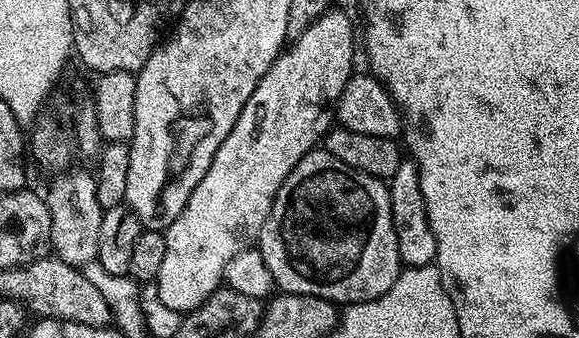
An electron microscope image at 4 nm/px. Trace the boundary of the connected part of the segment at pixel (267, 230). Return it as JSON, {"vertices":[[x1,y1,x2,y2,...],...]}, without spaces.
{"vertices":[[314,148,283,180,271,212,265,217,261,229,259,249,278,291,287,294,315,296,334,304,370,302,395,280,403,269,399,256,399,240,395,240,395,228,391,216,389,187,382,179,355,168,347,168,343,160,335,160,324,148]]}

